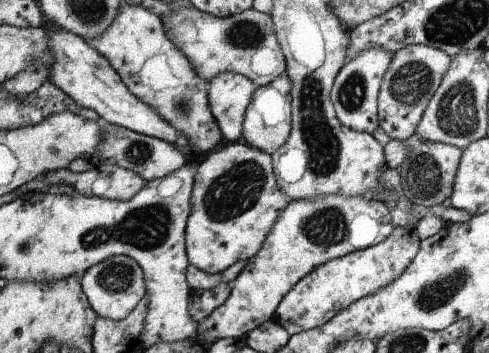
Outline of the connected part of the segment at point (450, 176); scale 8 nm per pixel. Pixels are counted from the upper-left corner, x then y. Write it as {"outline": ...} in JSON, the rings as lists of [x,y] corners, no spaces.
{"outline":[[[417,134],[402,143],[409,149],[407,159],[400,167],[405,197],[414,204],[427,205],[427,207],[448,202],[454,194],[455,176],[462,166],[464,150],[446,143],[423,141]]]}

